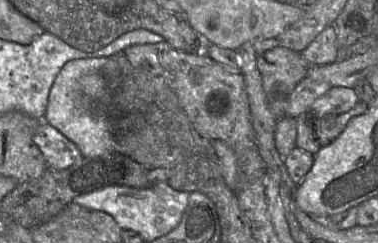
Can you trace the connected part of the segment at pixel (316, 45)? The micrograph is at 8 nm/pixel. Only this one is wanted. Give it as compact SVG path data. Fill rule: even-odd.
M334 24L326 27L301 52L303 58L311 66L329 65L339 60L340 50L337 46L337 32Z

